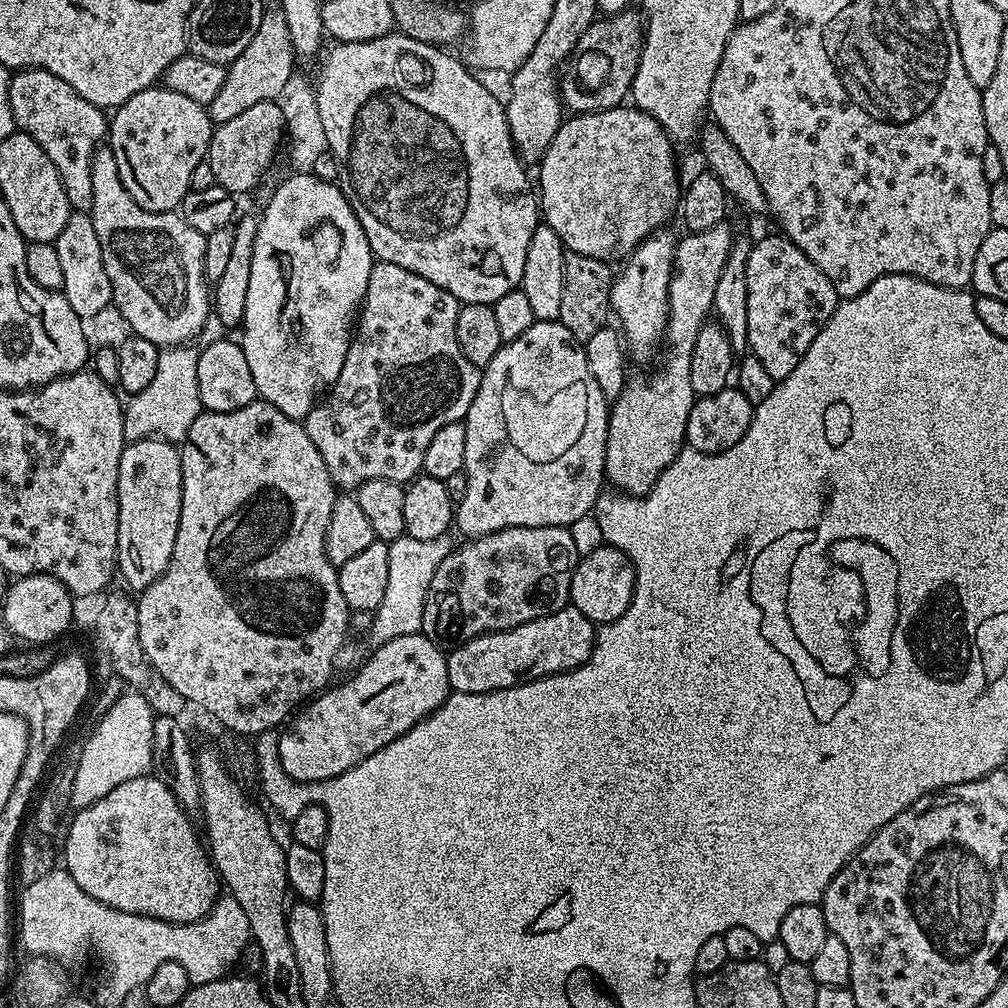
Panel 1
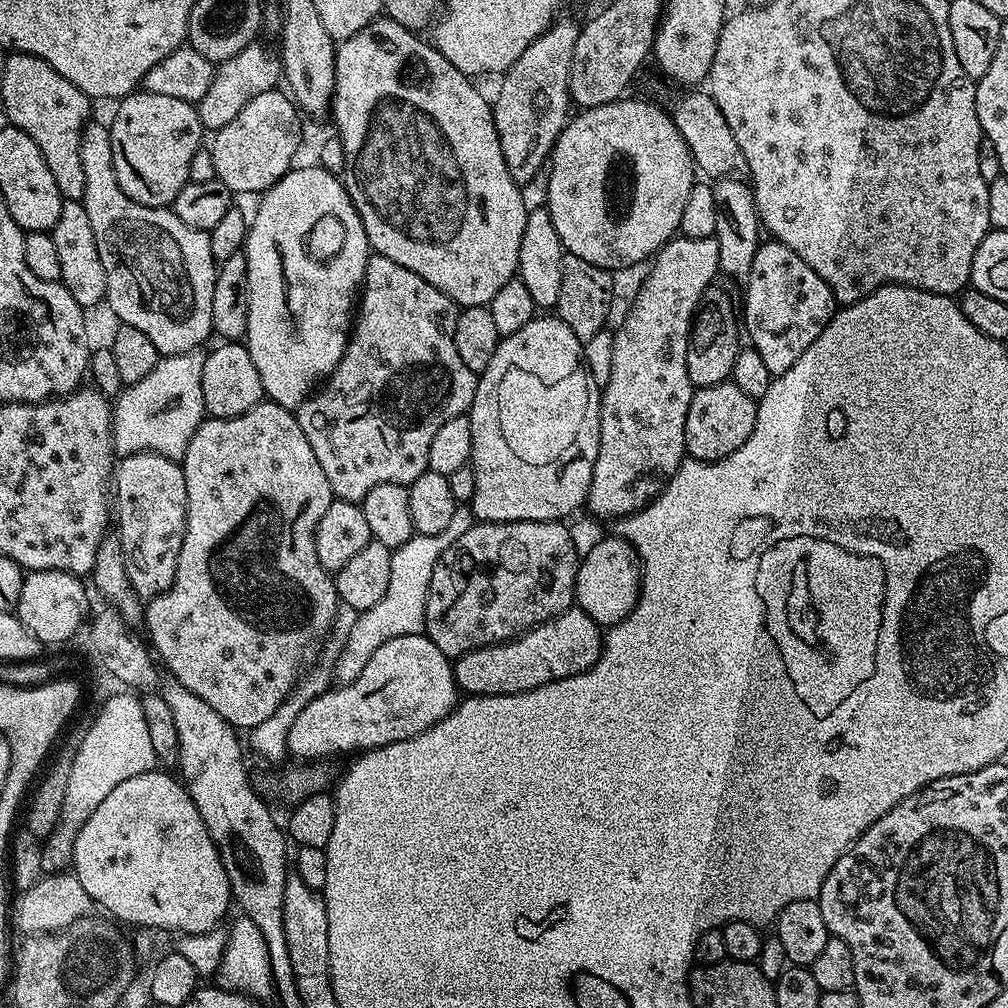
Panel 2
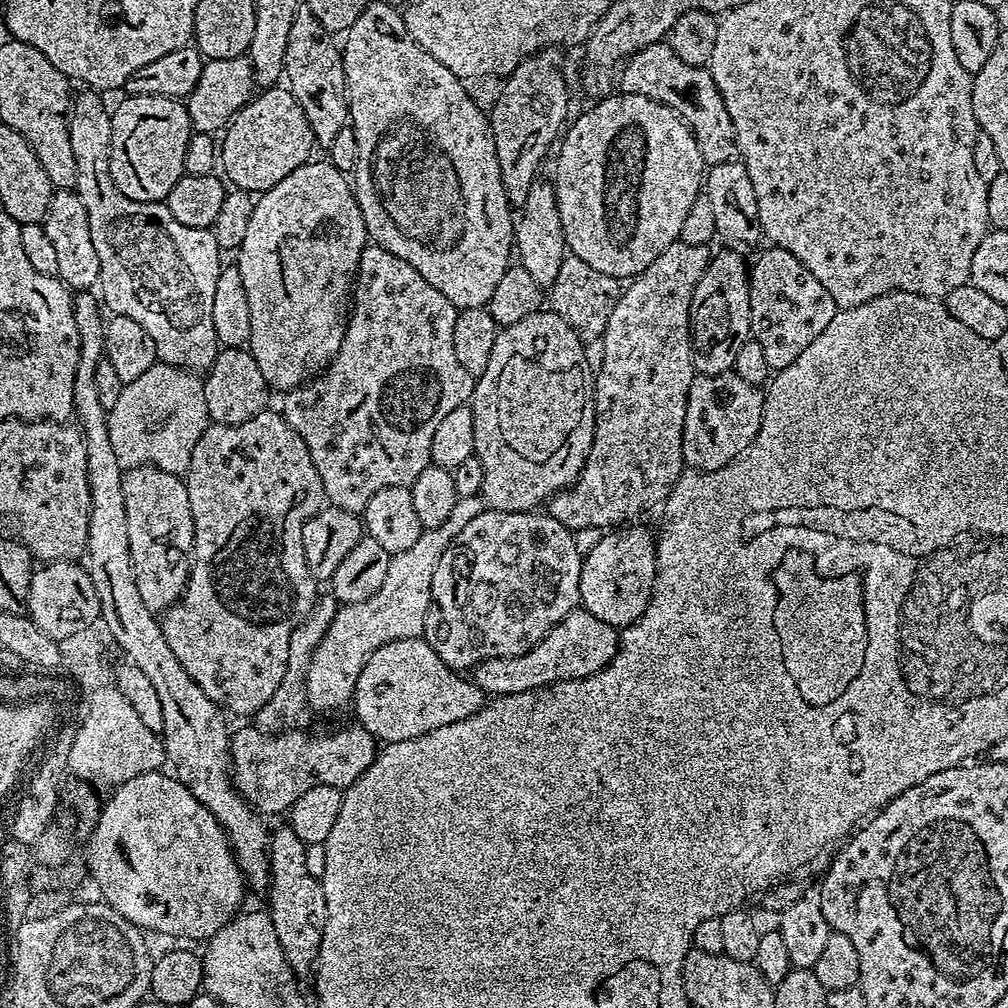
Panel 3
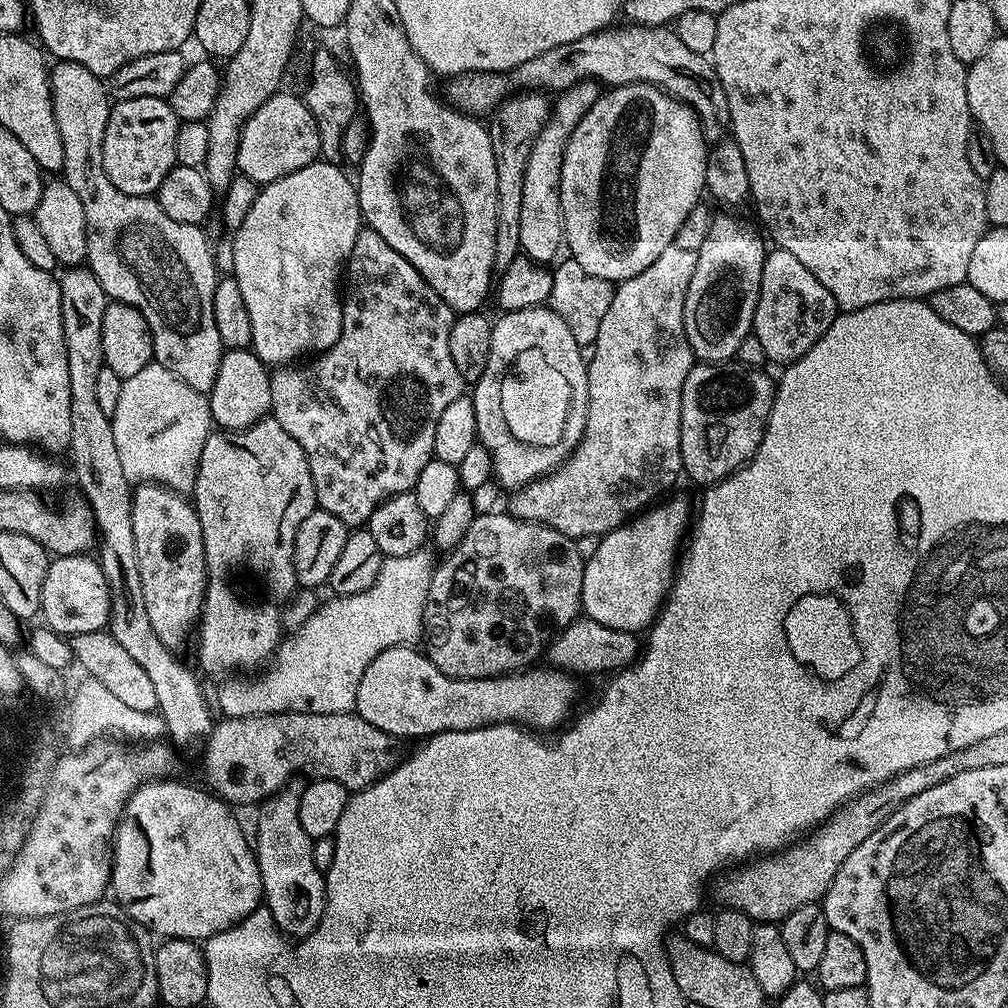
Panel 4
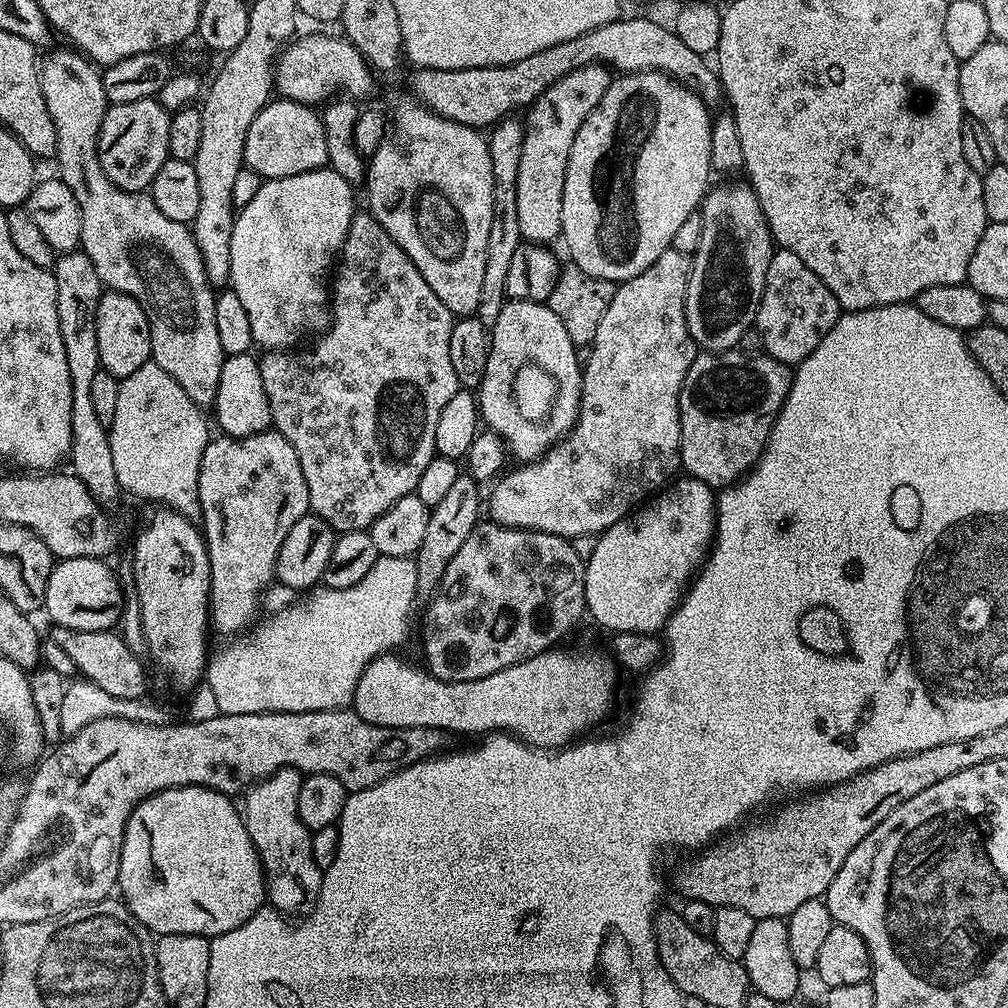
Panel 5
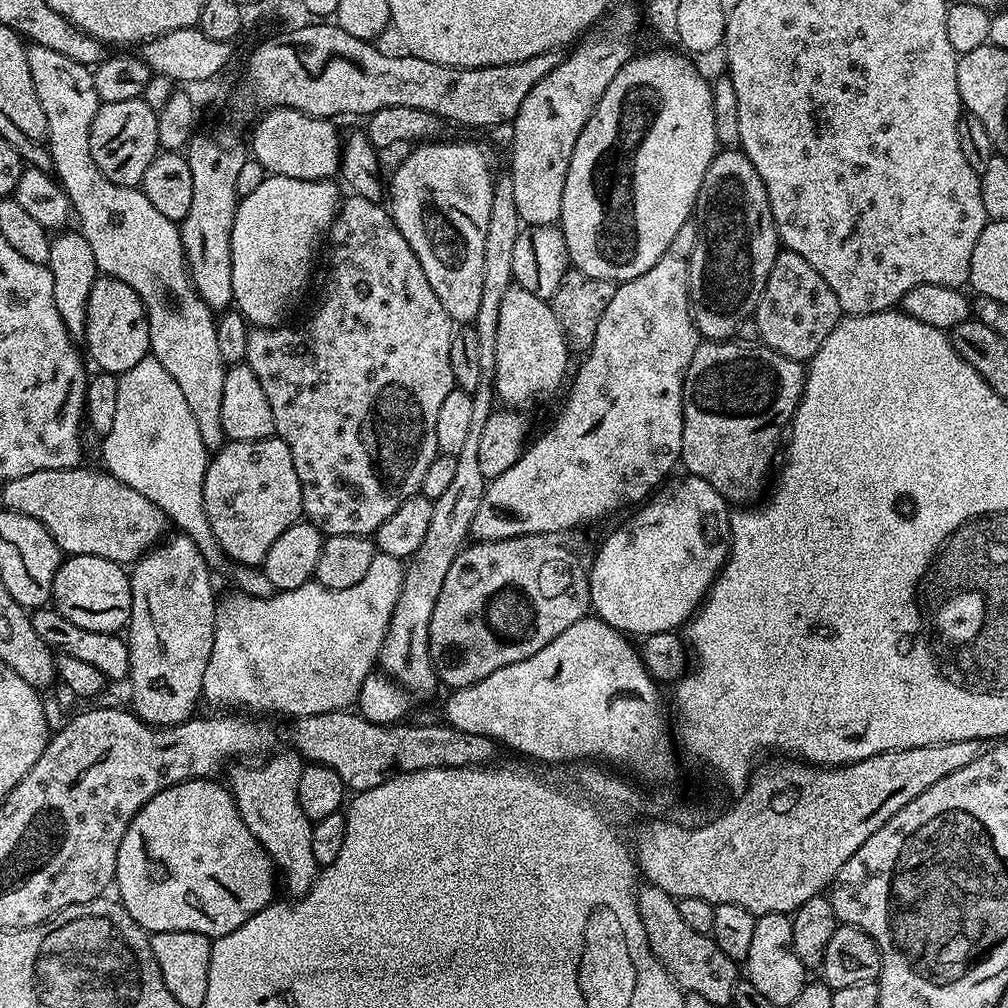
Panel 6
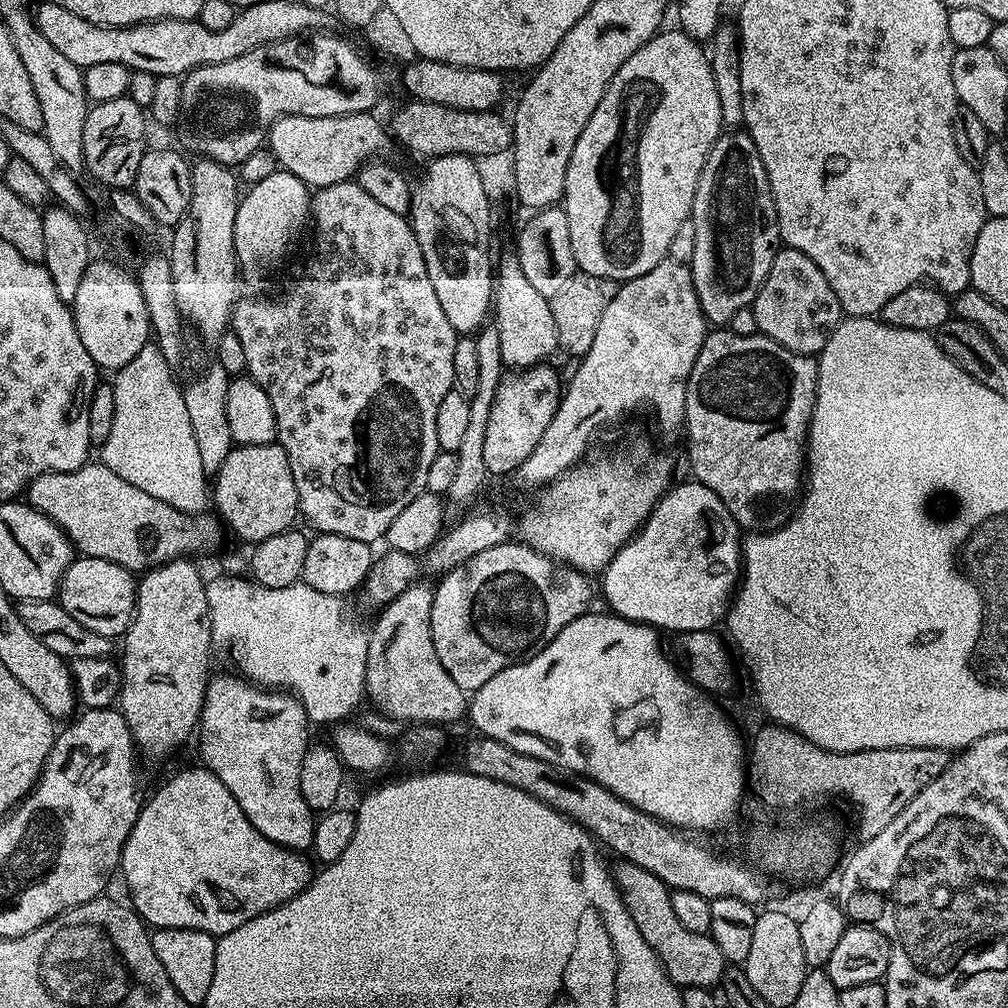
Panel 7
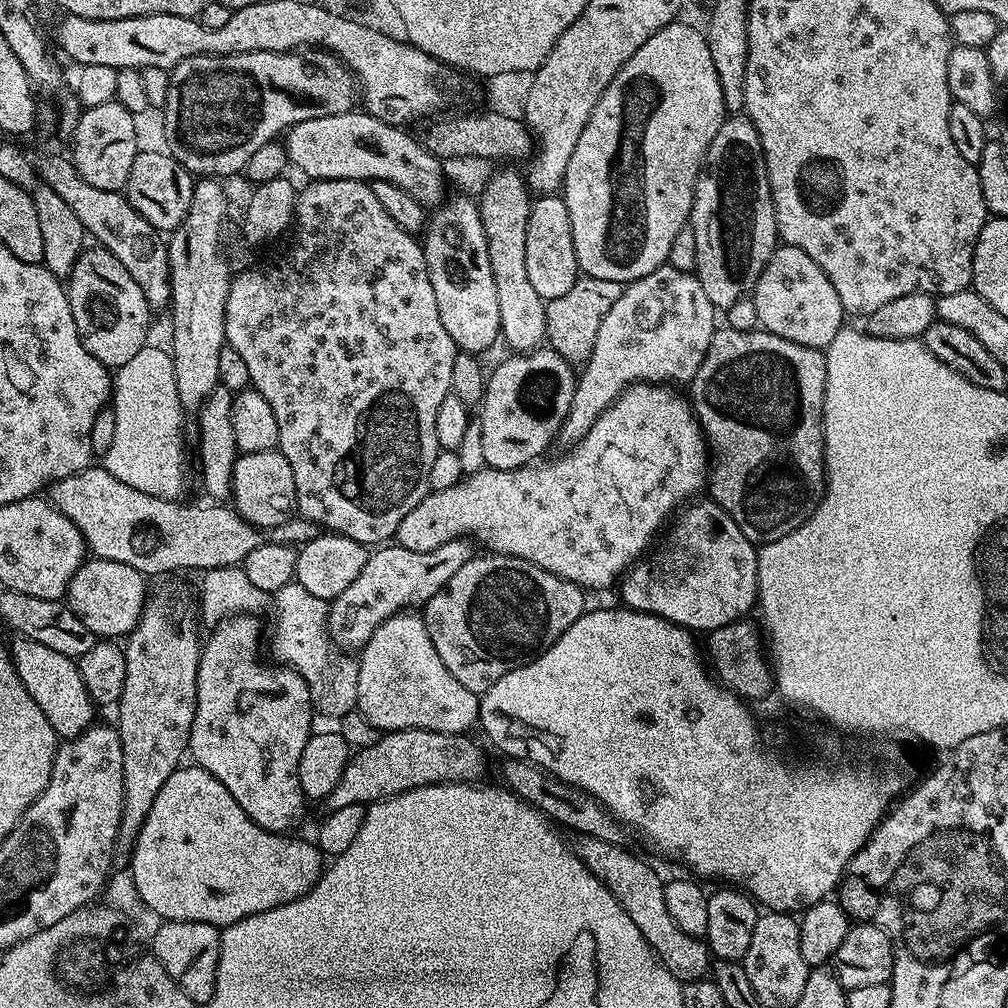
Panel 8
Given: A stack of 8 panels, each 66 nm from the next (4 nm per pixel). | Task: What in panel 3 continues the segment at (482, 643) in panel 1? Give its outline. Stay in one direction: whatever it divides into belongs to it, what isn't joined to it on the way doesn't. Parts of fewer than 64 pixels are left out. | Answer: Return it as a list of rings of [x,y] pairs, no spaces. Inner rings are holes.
[[[583,606],[576,608],[538,646],[518,654],[514,658],[490,658],[471,669],[470,679],[477,684],[481,692],[489,697],[509,696],[523,692],[535,692],[538,688],[547,688],[563,680],[581,680],[593,676],[602,670],[614,658],[620,645],[620,632],[614,626],[594,618]]]

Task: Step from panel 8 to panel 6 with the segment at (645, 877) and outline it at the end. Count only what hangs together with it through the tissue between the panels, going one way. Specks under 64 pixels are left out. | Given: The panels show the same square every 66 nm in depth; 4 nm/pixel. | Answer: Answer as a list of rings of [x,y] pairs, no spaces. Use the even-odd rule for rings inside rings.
[[[645,883],[636,892],[636,905],[642,918],[642,930],[646,930],[646,938],[656,961],[664,967],[675,984],[684,992],[702,994],[706,1002],[713,1006],[731,1005],[732,991],[738,979],[737,961],[726,958],[722,950],[712,941],[711,936],[698,934],[698,930],[690,930],[682,914],[678,914],[676,900],[666,890],[658,890],[658,886]]]

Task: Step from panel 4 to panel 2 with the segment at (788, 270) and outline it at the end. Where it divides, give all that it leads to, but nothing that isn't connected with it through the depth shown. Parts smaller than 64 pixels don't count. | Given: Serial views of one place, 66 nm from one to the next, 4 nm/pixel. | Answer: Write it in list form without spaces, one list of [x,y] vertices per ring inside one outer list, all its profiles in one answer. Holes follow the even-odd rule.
[[[774,239],[761,243],[754,254],[754,262],[750,266],[750,278],[742,300],[742,328],[750,339],[751,347],[758,350],[762,362],[766,362],[766,370],[775,378],[781,376],[802,354],[806,354],[806,346],[822,334],[822,330],[832,320],[833,312],[838,305],[832,296],[830,286],[814,274],[794,250]]]

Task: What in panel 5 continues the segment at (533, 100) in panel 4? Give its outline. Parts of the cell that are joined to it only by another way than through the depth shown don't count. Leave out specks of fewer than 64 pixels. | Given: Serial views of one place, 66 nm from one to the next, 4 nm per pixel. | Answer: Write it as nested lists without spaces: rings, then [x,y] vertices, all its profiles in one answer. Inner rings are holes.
[[[505,118],[491,129],[487,137],[490,150],[490,170],[494,170],[494,216],[490,222],[490,242],[486,252],[486,278],[482,280],[482,298],[478,302],[479,316],[485,326],[491,330],[494,322],[498,322],[498,314],[506,303],[506,274],[510,271],[510,262],[514,262],[514,254],[520,249],[522,237],[518,230],[518,162],[522,159],[522,142],[525,125],[516,118]]]

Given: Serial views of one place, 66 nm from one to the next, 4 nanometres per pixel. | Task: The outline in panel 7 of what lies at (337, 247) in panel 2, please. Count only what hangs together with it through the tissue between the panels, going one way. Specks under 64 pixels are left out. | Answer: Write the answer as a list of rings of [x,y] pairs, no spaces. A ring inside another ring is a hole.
[[[277,170],[270,178],[251,185],[240,197],[234,218],[234,250],[239,271],[248,280],[256,280],[276,268],[300,231],[310,220],[310,189],[297,176]]]

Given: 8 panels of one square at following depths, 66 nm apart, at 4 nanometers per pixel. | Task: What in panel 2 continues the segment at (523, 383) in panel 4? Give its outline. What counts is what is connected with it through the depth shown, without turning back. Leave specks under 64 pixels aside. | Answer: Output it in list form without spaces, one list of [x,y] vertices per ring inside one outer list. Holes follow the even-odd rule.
[[[540,314],[522,330],[514,330],[514,334],[503,337],[499,346],[494,350],[494,358],[490,358],[490,366],[479,373],[476,382],[474,402],[466,415],[470,422],[470,438],[472,439],[471,466],[474,470],[474,498],[470,505],[473,517],[485,524],[505,524],[506,522],[542,522],[543,520],[563,521],[563,516],[571,517],[579,513],[588,499],[590,482],[594,474],[594,462],[598,458],[598,438],[600,437],[600,393],[598,384],[592,381],[588,373],[588,364],[584,361],[585,345],[555,315]]]

